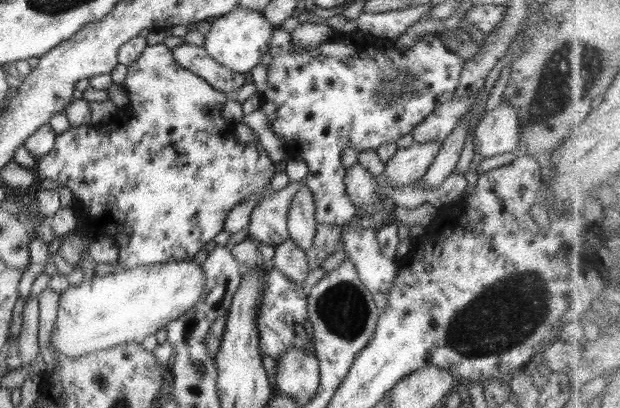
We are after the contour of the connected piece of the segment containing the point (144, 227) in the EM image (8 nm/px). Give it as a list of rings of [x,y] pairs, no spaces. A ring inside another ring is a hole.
[[[147,45],[140,57],[127,66],[128,72],[122,84],[128,92],[128,105],[120,108],[115,116],[107,117],[99,124],[82,124],[70,126],[64,133],[56,136],[54,147],[50,153],[38,158],[35,172],[40,179],[52,179],[61,185],[66,185],[76,197],[75,209],[83,222],[83,229],[92,234],[107,234],[115,242],[119,251],[117,266],[132,269],[138,266],[184,261],[194,258],[204,245],[215,240],[215,235],[224,231],[224,224],[228,212],[248,199],[251,195],[265,189],[272,179],[276,164],[264,150],[258,135],[255,142],[241,143],[236,137],[233,125],[222,116],[222,109],[228,96],[224,92],[212,87],[199,75],[180,67],[173,58],[172,52],[166,45]]]

